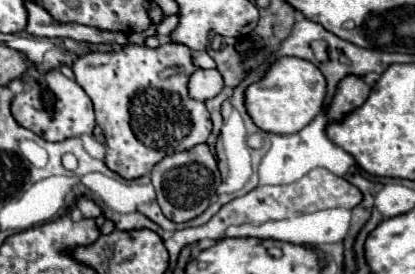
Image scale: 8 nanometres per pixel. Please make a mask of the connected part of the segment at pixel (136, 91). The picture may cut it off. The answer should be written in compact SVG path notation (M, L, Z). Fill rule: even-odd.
M167 42L155 50L127 44L119 52L91 52L75 60L75 80L95 106L97 124L101 126L107 144L105 164L113 172L133 180L149 174L165 156L207 142L211 134L209 112L201 100L189 96L187 88L195 70L193 52L177 42ZM175 64L185 66L185 74L163 78L161 72Z

